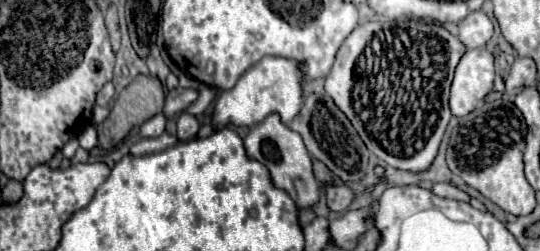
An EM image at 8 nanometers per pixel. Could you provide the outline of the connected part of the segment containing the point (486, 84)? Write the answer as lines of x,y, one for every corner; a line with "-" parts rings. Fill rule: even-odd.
487,48
467,50
451,84
451,114
457,118
467,116
493,90
493,78
493,54

